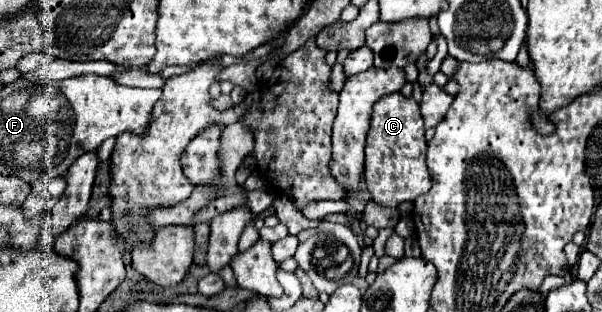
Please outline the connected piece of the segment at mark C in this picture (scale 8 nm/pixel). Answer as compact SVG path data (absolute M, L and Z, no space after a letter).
M400 92L388 94L374 104L372 122L366 140L366 166L364 176L372 200L380 206L398 206L404 200L416 200L420 194L430 190L432 178L426 166L426 140L424 120L420 106L414 98L406 98Z

